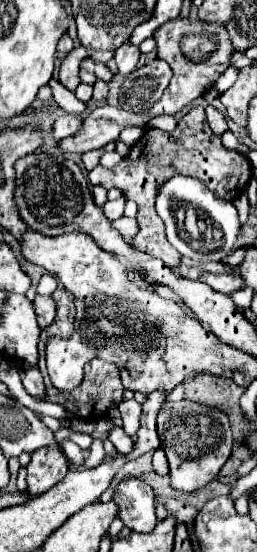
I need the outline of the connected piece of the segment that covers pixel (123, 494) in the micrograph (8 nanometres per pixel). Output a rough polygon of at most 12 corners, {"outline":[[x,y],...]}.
{"outline":[[141,479],[113,495],[119,519],[137,533],[157,525],[155,495]]}

